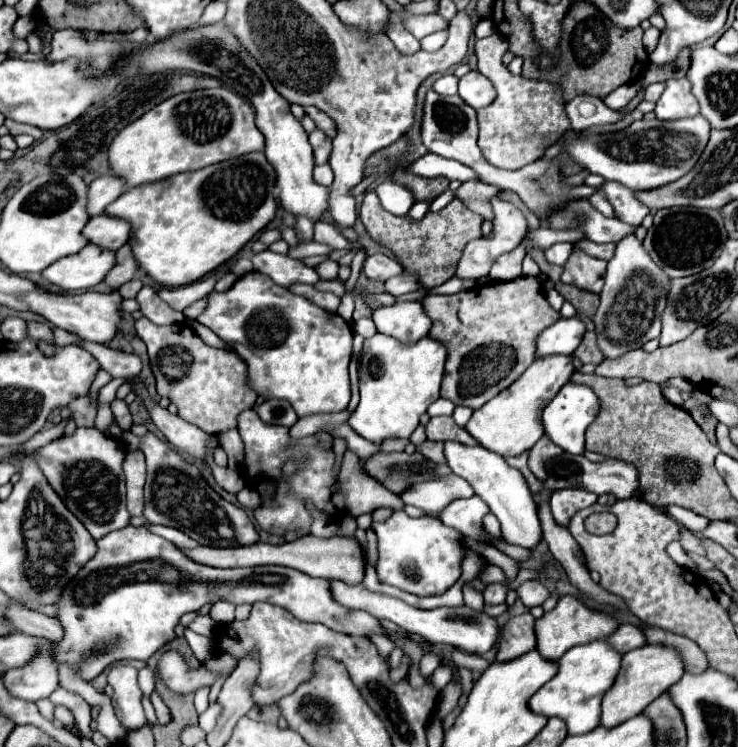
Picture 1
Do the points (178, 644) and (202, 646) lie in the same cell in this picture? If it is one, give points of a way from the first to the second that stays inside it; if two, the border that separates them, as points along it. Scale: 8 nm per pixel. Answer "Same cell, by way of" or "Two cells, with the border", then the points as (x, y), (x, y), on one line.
Two cells, with the border (184, 636), (187, 640), (187, 643), (191, 646), (191, 649), (193, 650), (195, 657), (200, 661), (200, 664)

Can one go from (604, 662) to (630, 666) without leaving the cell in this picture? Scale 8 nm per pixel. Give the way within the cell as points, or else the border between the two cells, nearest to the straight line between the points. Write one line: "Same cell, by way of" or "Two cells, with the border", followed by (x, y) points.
Two cells, with the border (600, 726), (602, 698), (605, 696), (608, 688), (611, 688), (611, 685), (615, 682), (615, 677), (617, 677), (621, 666), (622, 656)

